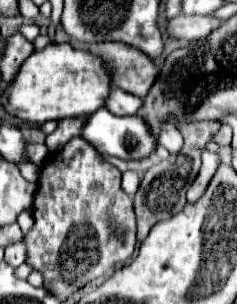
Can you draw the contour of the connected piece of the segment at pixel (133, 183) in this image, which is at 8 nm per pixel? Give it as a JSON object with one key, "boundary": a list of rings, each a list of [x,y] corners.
{"boundary":[[[126,171],[126,173],[122,173],[122,189],[130,195],[130,197],[134,197],[136,195],[136,191],[138,191],[138,183],[142,181],[142,175],[138,175],[138,173],[134,173],[134,171]]]}

